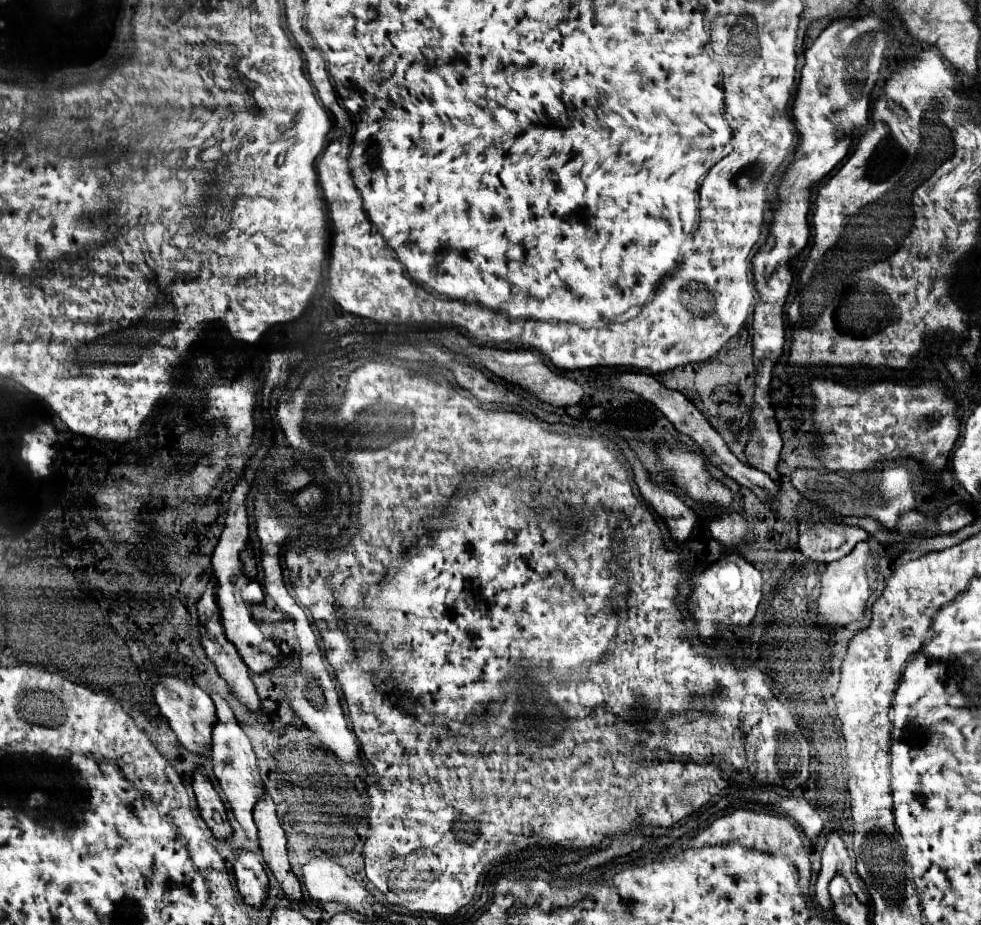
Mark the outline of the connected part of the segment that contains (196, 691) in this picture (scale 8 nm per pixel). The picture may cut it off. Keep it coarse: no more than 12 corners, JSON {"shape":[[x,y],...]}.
{"shape":[[160,678],[154,698],[178,742],[210,754],[212,698],[196,684]]}

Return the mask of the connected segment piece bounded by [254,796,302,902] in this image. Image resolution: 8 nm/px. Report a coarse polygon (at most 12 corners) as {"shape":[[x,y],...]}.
{"shape":[[264,796],[254,808],[260,848],[290,902],[302,888],[286,856],[276,806]]}

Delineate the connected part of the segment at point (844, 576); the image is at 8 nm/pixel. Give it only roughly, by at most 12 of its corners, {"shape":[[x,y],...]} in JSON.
{"shape":[[868,544],[830,562],[818,614],[830,626],[862,620],[870,596]]}

